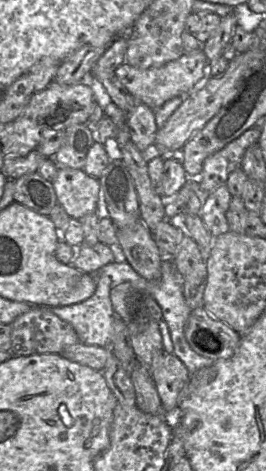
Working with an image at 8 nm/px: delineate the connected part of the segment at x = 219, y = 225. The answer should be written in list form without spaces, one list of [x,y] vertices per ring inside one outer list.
[[[224,184],[210,193],[201,207],[200,218],[214,238],[229,231],[226,213],[231,197],[227,185]]]

